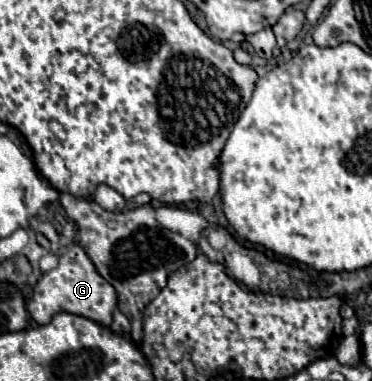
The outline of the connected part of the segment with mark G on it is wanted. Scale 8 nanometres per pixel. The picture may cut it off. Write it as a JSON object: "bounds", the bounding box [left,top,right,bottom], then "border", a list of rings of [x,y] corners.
{"bounds":[27,242,117,326],"border":[[[73,242],[67,252],[59,254],[59,266],[45,272],[41,280],[35,284],[33,298],[29,300],[27,310],[37,324],[47,324],[57,312],[69,312],[69,314],[79,314],[89,320],[95,320],[103,326],[109,326],[115,306],[117,306],[117,294],[113,286],[99,276],[85,248]]]}

